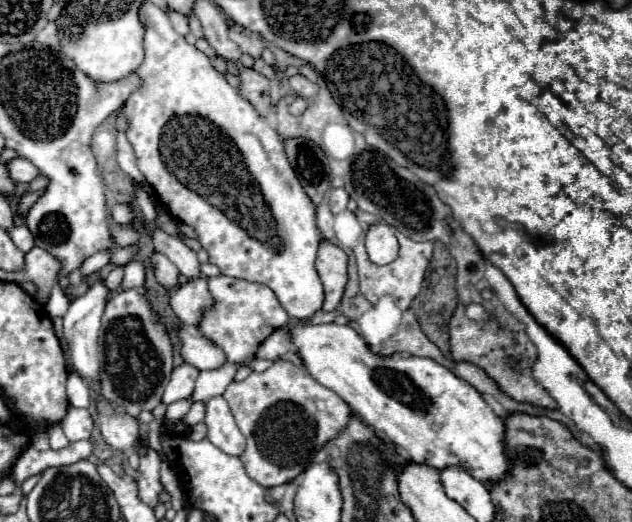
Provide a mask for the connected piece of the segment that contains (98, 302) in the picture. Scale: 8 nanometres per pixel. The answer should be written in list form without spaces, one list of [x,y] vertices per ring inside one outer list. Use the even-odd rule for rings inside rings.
[[[95,284],[87,290],[85,296],[77,298],[71,302],[67,314],[63,316],[63,336],[67,342],[67,348],[71,352],[71,366],[77,376],[81,376],[87,382],[97,382],[99,384],[99,354],[97,354],[97,336],[101,328],[101,316],[105,310],[105,298],[107,298],[107,286],[105,284]]]

